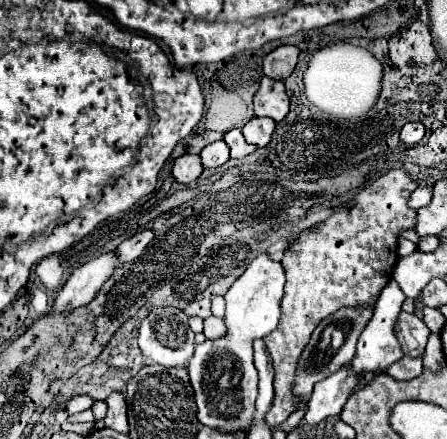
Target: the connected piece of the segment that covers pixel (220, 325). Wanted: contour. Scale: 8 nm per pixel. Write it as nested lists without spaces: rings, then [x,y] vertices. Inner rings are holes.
[[[208,317],[208,319],[204,319],[204,335],[206,335],[206,339],[224,337],[224,335],[226,335],[224,319],[218,319],[218,317]]]

